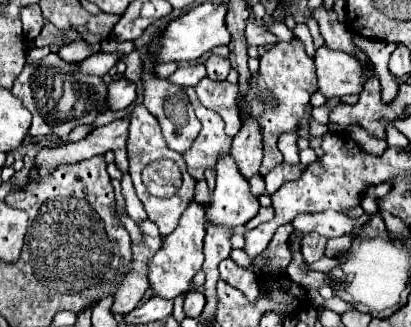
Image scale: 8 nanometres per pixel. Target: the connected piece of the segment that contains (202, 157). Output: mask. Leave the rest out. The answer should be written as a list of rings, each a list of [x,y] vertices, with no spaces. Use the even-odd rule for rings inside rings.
[[[185,88],[191,106],[199,118],[199,122],[203,124],[203,130],[199,134],[199,138],[195,140],[193,148],[189,148],[183,158],[187,162],[187,170],[195,180],[203,180],[203,172],[207,166],[215,168],[215,160],[219,158],[219,152],[227,152],[231,146],[231,140],[227,140],[225,136],[224,127],[225,123],[223,118],[215,112],[205,108],[195,90],[193,88]]]

